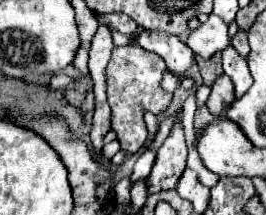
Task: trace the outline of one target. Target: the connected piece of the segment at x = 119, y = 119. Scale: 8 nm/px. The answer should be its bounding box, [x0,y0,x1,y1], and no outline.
[105,46,173,154]

